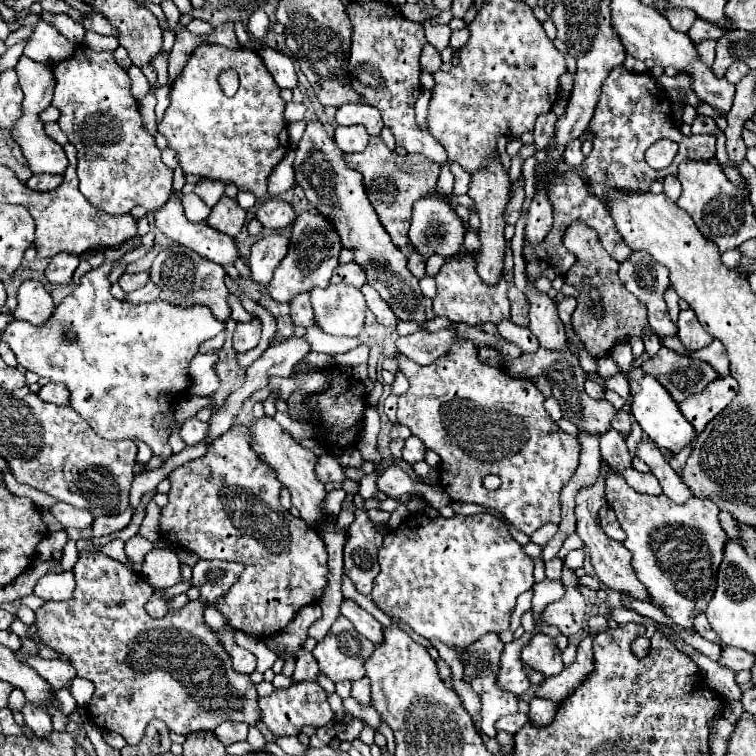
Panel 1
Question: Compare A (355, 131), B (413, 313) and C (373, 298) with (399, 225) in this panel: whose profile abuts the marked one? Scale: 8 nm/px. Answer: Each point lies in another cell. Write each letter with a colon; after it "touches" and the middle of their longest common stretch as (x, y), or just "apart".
A: touches (359, 151)
B: touches (370, 202)
C: apart

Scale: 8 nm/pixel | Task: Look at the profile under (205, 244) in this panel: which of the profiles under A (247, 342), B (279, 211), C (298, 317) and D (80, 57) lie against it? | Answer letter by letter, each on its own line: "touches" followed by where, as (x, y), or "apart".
A: apart
B: apart
C: apart
D: touches (165, 202)

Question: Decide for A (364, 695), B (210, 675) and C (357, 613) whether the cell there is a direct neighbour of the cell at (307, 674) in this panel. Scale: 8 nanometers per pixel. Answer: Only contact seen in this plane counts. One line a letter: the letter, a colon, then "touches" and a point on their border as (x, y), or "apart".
A: apart
B: apart
C: apart

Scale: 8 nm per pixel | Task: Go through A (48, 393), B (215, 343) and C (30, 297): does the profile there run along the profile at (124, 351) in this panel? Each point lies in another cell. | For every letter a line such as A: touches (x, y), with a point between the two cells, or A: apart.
A: touches (66, 386)
B: touches (209, 338)
C: touches (35, 324)

